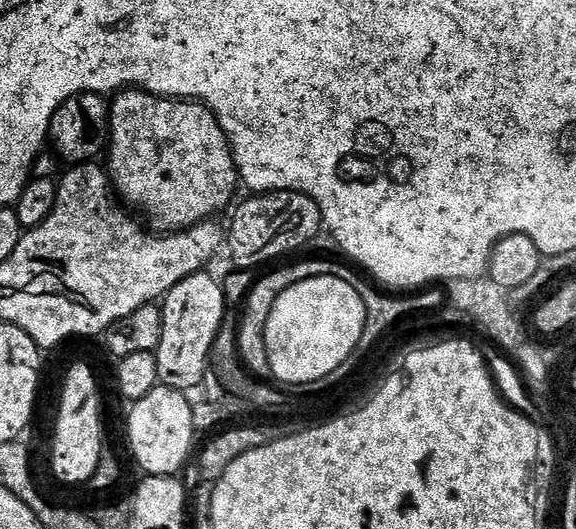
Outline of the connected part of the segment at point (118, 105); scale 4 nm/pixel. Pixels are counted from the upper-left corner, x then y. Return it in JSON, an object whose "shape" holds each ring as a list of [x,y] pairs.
{"shape":[[[121,90],[115,93],[113,100],[116,101],[113,103],[111,101],[108,109],[108,127],[106,129],[106,156],[108,152],[106,171],[115,195],[119,197],[129,209],[137,208],[138,211],[144,212],[145,218],[143,217],[143,219],[147,221],[149,225],[152,223],[153,226],[151,225],[151,227],[155,229],[157,233],[171,234],[181,230],[190,229],[196,224],[203,224],[211,221],[213,217],[215,217],[212,216],[215,212],[220,212],[228,203],[230,203],[229,205],[233,203],[232,195],[236,192],[236,184],[238,188],[238,169],[236,167],[236,159],[232,156],[232,150],[228,143],[228,136],[220,129],[220,124],[216,121],[216,115],[213,114],[205,104],[189,102],[179,98],[154,96],[152,93],[143,90]]]}

